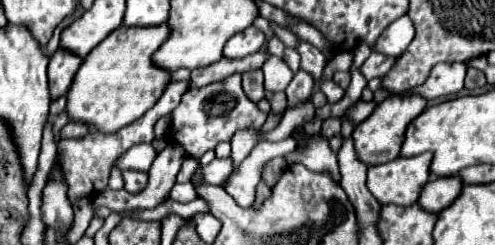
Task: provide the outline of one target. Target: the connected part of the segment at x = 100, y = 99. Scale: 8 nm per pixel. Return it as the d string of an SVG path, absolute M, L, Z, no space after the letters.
M167 24L149 28L119 26L113 30L83 58L83 64L67 92L67 116L103 134L113 134L141 118L159 100L165 86L169 84L169 72L151 64L151 52L155 52L167 36Z

